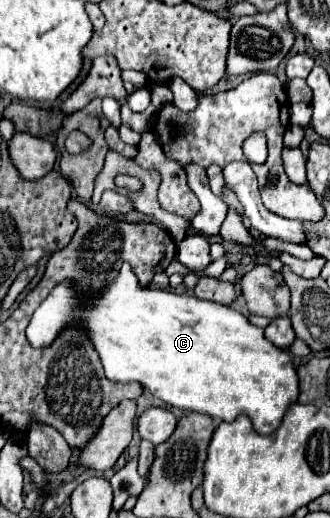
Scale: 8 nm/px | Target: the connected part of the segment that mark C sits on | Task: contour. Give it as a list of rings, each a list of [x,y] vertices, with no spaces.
[[[128,263],[122,265],[118,277],[102,293],[90,299],[82,297],[70,279],[56,285],[34,311],[30,325],[26,327],[26,339],[32,347],[50,347],[68,327],[80,327],[86,331],[110,381],[136,381],[154,397],[184,411],[196,411],[220,421],[234,421],[240,413],[248,413],[254,429],[268,435],[276,431],[288,405],[298,401],[298,375],[292,359],[264,337],[264,329],[248,323],[242,313],[228,305],[208,303],[194,295],[176,295],[162,289],[140,287],[138,277]]]

